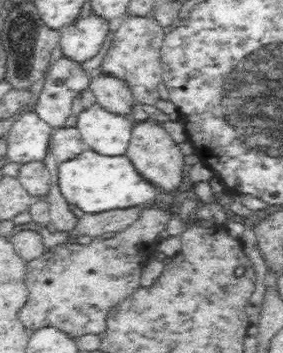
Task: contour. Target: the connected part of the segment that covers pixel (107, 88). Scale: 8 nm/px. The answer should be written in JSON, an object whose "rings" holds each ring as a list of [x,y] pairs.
{"rings":[[[100,69],[91,74],[87,87],[93,93],[96,104],[114,113],[128,116],[136,103],[131,90],[122,79]]]}

